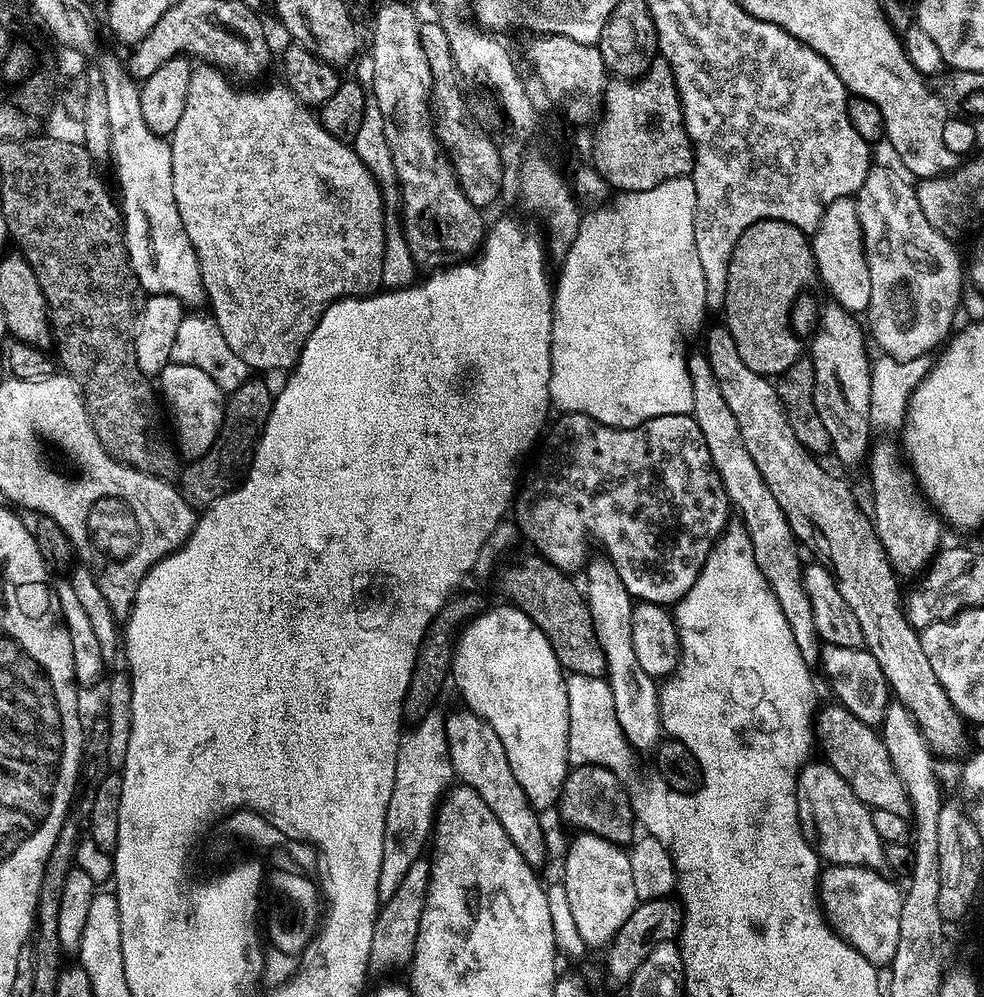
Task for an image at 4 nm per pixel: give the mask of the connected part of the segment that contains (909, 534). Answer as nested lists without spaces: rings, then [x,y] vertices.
[[[873,443],[867,463],[868,472],[872,475],[872,504],[876,507],[874,527],[876,537],[884,547],[884,553],[890,558],[897,558],[896,556],[935,557],[942,548],[942,543],[940,544],[942,520],[939,515],[933,514],[922,503],[909,465],[902,459],[901,449],[899,452],[892,444]]]

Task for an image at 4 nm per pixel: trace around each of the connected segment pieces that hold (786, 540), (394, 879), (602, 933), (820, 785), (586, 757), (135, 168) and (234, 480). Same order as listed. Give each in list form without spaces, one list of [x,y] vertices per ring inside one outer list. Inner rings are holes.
[[[719,384],[713,386],[712,392],[692,392],[691,415],[694,416],[699,429],[702,430],[707,449],[710,450],[712,465],[715,466],[716,473],[723,482],[725,493],[730,490],[726,488],[728,486],[726,474],[730,474],[728,470],[736,470],[736,498],[729,499],[729,503],[739,510],[743,518],[741,521],[749,532],[756,562],[775,593],[781,615],[783,617],[785,615],[806,616],[808,612],[807,592],[804,589],[804,572],[802,568],[800,570],[798,541],[780,503],[766,486],[757,464],[753,462],[753,456],[743,445],[737,419],[726,405]],[[707,438],[736,438],[736,440],[707,440]]]
[[[439,710],[427,712],[421,720],[411,725],[412,729],[405,731],[400,737],[400,745],[396,751],[396,765],[394,766],[394,794],[390,794],[390,806],[386,806],[386,830],[382,842],[382,870],[378,870],[378,894],[381,901],[393,896],[394,890],[406,878],[406,870],[414,866],[414,862],[421,859],[420,852],[429,843],[434,831],[434,817],[436,809],[445,795],[446,789],[453,781],[452,759],[448,757],[448,735],[444,721],[445,713]]]
[[[576,832],[564,856],[562,883],[578,934],[582,934],[589,949],[603,949],[611,943],[626,918],[634,914],[637,906],[634,874],[630,874],[630,858],[623,847],[606,842],[589,832]]]
[[[826,762],[812,763],[805,763],[796,777],[800,829],[808,843],[816,849],[821,861],[829,865],[883,869],[888,864],[884,853],[886,841],[874,830],[868,805],[860,801],[858,794],[854,794],[848,783]]]
[[[571,673],[565,679],[565,684],[570,715],[570,726],[567,728],[569,765],[600,765],[617,774],[626,774],[631,768],[634,749],[624,735],[612,736],[612,732],[608,732],[608,724],[612,724],[612,728],[620,728],[620,723],[607,679]],[[608,756],[612,756],[612,760],[620,760],[620,764],[608,764]]]
[[[104,54],[98,62],[98,75],[104,78],[108,120],[110,122],[111,161],[116,166],[118,186],[122,192],[120,209],[124,226],[124,241],[127,244],[128,260],[141,289],[147,295],[172,296],[185,307],[198,306],[207,301],[205,284],[196,251],[182,226],[173,192],[173,164],[171,145],[148,128],[142,114],[140,88],[129,75],[125,65],[112,56]]]
[[[247,378],[237,389],[227,393],[224,417],[216,441],[212,443],[210,450],[206,450],[206,454],[185,463],[178,477],[179,495],[191,508],[207,509],[208,505],[213,504],[217,498],[225,496],[236,487],[246,465],[254,455],[254,445],[259,441],[260,433],[264,430],[273,399],[273,389],[268,389],[267,382],[254,378]]]

